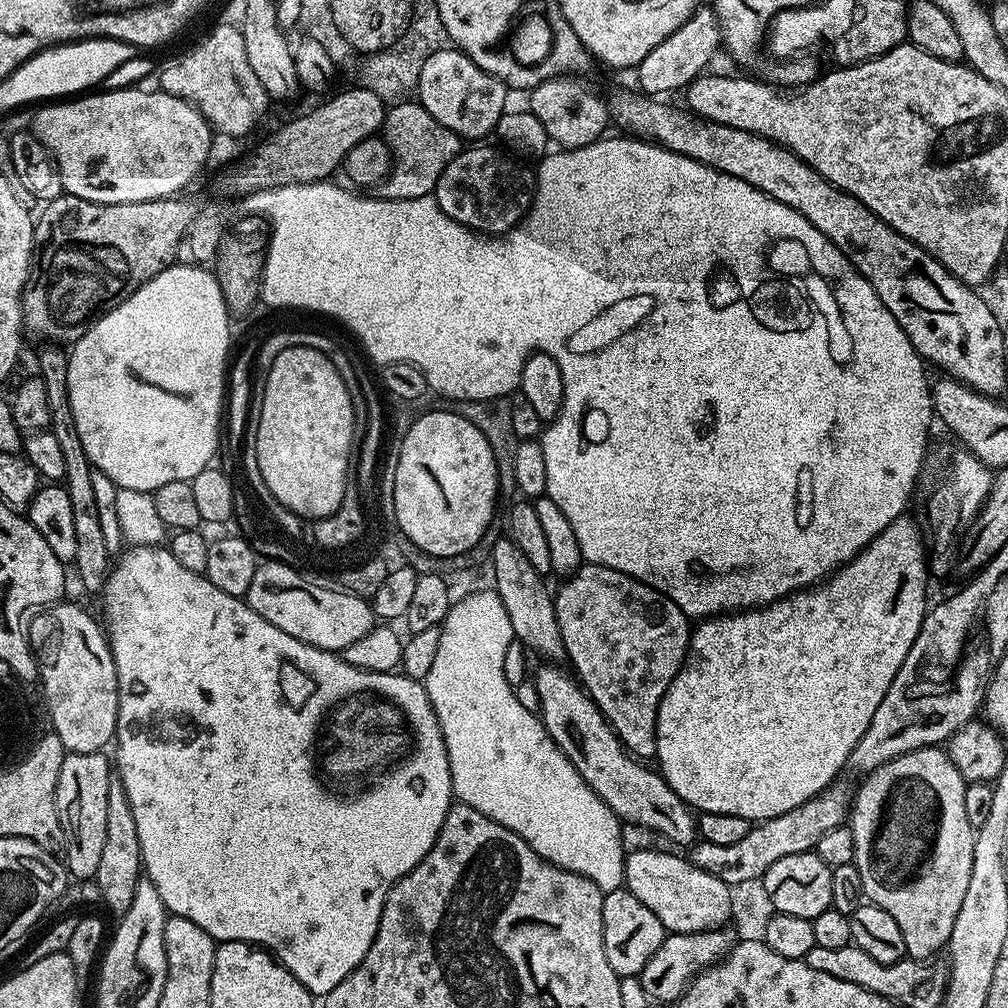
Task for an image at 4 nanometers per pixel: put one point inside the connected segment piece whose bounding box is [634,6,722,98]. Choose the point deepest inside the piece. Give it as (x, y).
(674, 64)

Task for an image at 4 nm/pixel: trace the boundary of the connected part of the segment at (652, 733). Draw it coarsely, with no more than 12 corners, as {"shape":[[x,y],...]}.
{"shape":[[581,563],[554,599],[567,663],[629,753],[688,655],[666,594]]}

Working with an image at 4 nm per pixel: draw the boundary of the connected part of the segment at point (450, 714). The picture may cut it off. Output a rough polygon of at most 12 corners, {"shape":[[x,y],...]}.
{"shape":[[459,597],[422,683],[453,797],[624,884],[620,817],[503,674],[510,614]]}

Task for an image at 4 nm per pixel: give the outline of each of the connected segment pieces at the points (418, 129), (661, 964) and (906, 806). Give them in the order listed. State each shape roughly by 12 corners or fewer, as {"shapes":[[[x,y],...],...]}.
{"shapes":[[[419,102],[384,113],[392,171],[381,200],[433,195],[462,150]],[[723,927],[665,935],[639,974],[642,990],[675,1005],[697,972],[727,953]],[[940,746],[867,773],[865,897],[911,959],[947,949],[976,837]]]}

